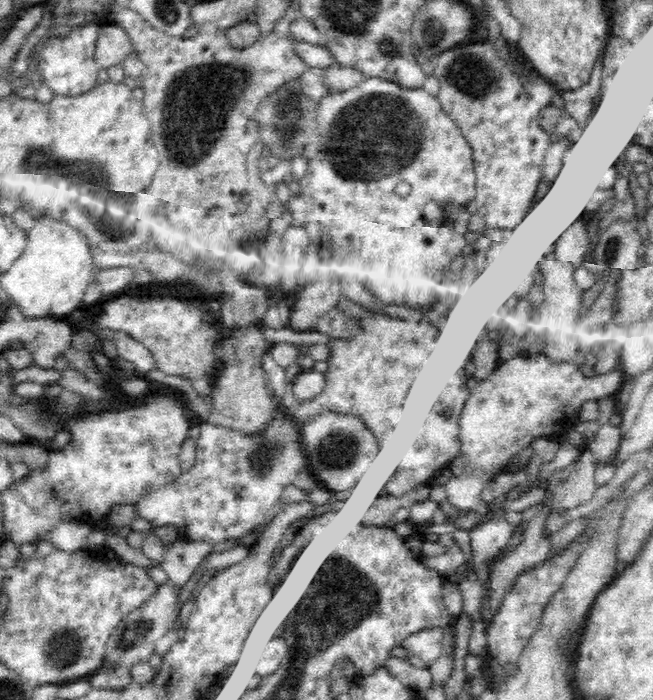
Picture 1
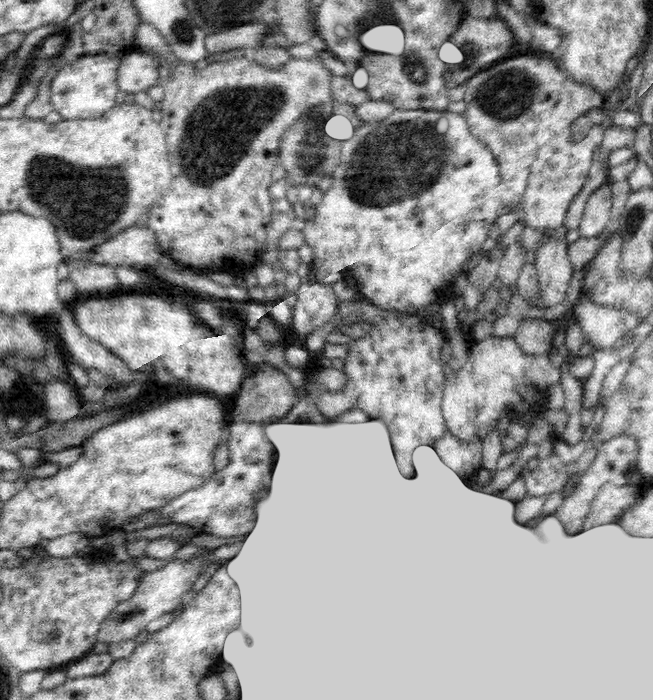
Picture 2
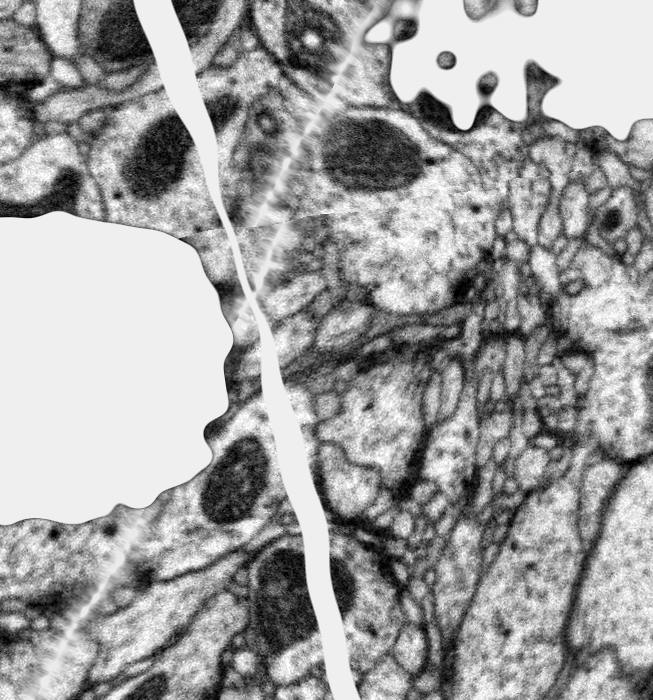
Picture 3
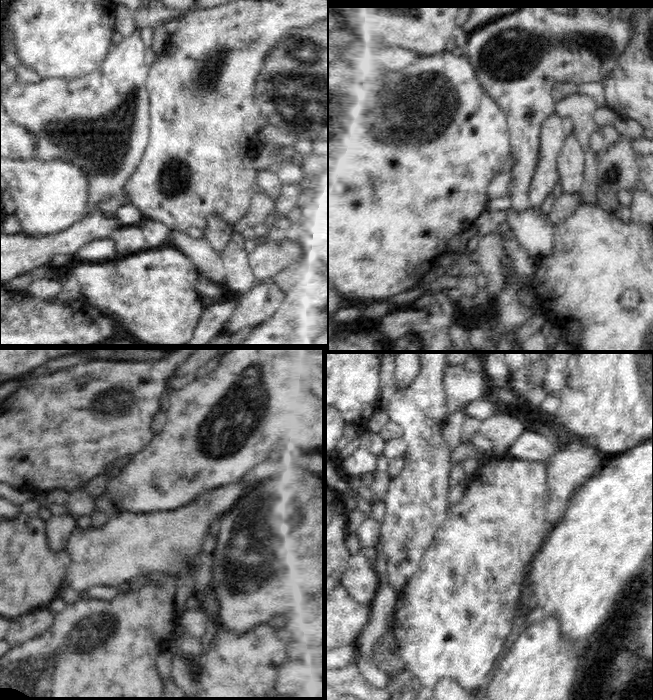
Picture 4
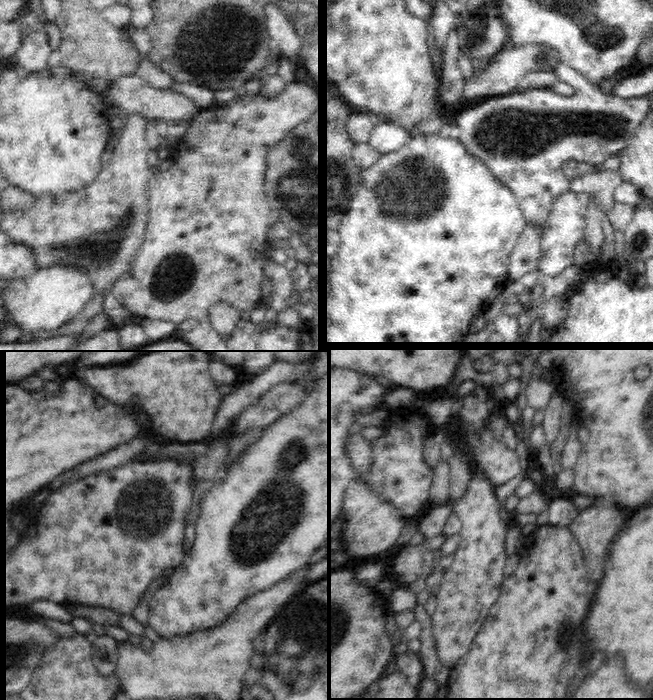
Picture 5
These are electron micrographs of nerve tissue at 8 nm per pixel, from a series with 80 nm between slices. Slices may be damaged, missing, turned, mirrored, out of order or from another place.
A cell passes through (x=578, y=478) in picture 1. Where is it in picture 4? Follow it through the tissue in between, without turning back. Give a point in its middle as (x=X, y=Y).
(x=501, y=430)

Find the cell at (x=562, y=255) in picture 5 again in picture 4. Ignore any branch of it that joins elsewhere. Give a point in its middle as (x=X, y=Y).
(x=552, y=136)

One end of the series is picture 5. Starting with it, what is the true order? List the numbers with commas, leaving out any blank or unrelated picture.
5, 4, 3, 2, 1

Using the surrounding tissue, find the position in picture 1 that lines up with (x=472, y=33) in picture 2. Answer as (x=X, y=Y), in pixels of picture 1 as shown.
(x=442, y=12)

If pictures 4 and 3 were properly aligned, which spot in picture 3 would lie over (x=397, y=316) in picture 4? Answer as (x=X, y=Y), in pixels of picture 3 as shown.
(x=439, y=343)

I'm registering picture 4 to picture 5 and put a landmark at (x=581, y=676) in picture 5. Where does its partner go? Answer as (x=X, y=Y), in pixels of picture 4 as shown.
(x=527, y=619)

